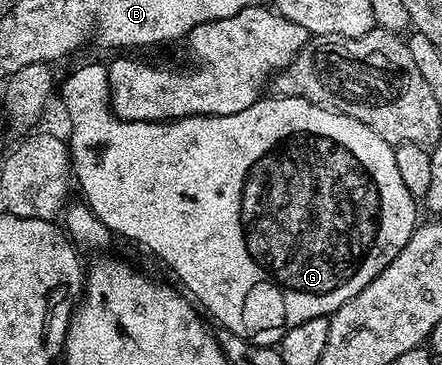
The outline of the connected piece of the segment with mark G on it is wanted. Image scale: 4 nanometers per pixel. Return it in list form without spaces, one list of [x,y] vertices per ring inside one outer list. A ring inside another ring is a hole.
[[[96,62],[78,67],[61,86],[59,83],[58,94],[59,90],[68,105],[68,118],[72,121],[71,173],[75,185],[80,185],[84,193],[83,201],[92,209],[94,216],[98,216],[98,220],[102,220],[102,224],[106,224],[113,235],[120,237],[121,234],[145,246],[150,253],[157,254],[176,273],[175,281],[201,307],[204,305],[221,322],[219,325],[223,329],[242,336],[255,346],[275,347],[282,336],[294,328],[294,324],[335,314],[338,308],[342,308],[342,304],[346,304],[346,300],[358,296],[358,292],[362,292],[362,288],[366,288],[370,280],[374,280],[374,276],[378,276],[378,272],[382,272],[382,268],[386,268],[386,264],[390,264],[390,260],[402,252],[418,225],[418,202],[402,182],[395,160],[395,149],[389,142],[382,140],[374,128],[336,110],[327,110],[301,98],[264,96],[260,101],[250,104],[250,108],[230,116],[201,114],[178,118],[174,122],[123,122],[113,114],[108,99],[107,65],[99,66]]]

